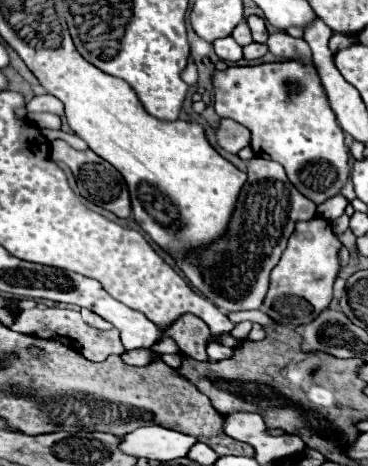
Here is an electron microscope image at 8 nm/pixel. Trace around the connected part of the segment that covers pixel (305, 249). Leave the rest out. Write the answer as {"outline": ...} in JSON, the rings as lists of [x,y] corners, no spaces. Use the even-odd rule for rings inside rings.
{"outline":[[[317,216],[311,222],[299,222],[295,232],[289,238],[289,244],[271,272],[269,292],[263,300],[261,312],[265,312],[271,320],[287,326],[303,326],[309,324],[323,312],[333,296],[333,282],[341,270],[339,238],[331,230],[331,222]]]}

